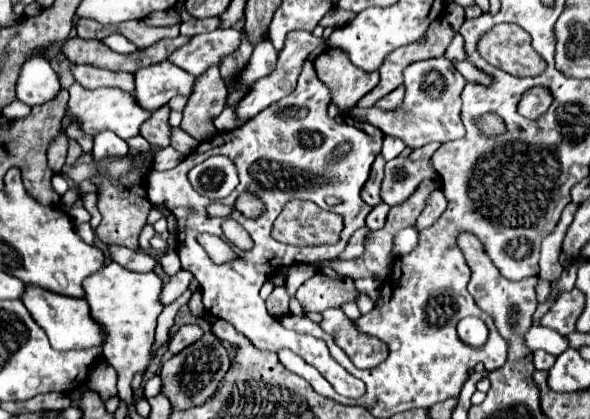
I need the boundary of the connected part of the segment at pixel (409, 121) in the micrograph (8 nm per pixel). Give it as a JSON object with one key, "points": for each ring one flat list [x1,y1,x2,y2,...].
{"points":[[429,59,417,61,403,71,405,99,393,111,383,111,377,107,351,109,351,117,359,123,369,123,377,127,383,135,391,135,401,139,409,149,423,147,431,141,449,143,453,139,461,139,465,135,465,127,461,123,461,89,465,87,465,79,453,69,453,65,445,59]]}

